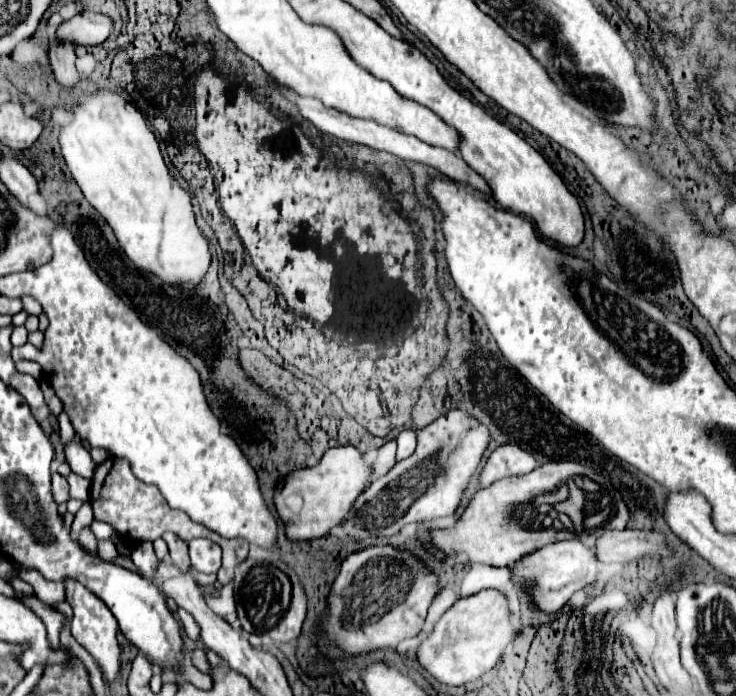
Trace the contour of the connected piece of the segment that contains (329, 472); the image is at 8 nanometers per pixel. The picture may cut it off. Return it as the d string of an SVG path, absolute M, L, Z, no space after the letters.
M354 446L330 448L312 468L300 468L282 478L274 488L274 506L284 522L288 540L314 540L338 526L354 500L364 492L366 480L372 478L370 466Z

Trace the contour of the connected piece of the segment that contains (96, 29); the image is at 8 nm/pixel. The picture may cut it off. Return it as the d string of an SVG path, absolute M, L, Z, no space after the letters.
M82 12L60 24L56 30L58 42L74 42L74 46L102 44L112 32L112 20L106 14Z

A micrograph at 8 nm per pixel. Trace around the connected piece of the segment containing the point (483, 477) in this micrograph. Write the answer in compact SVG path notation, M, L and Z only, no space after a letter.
M516 444L500 446L488 456L488 460L480 472L480 486L486 488L500 478L528 474L532 468L536 468L536 460L526 450L522 450Z

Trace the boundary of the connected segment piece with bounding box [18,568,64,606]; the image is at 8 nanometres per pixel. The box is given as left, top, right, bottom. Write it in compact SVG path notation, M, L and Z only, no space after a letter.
M18 568L18 570L20 570L20 578L34 586L36 596L44 604L54 606L58 602L64 602L64 584L62 582L48 582L36 570L22 570L22 568Z

